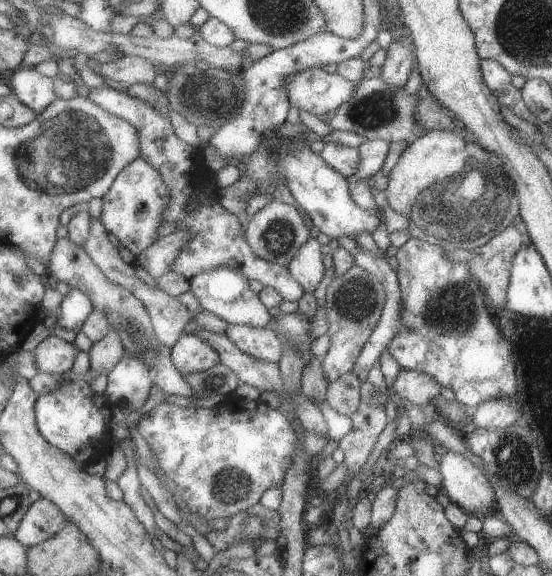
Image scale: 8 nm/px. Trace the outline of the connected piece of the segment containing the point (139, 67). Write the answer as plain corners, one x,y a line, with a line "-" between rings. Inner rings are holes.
124,55
114,62
100,64
104,77
119,81
126,86
137,83
154,83
158,76
157,66
150,60
135,55

